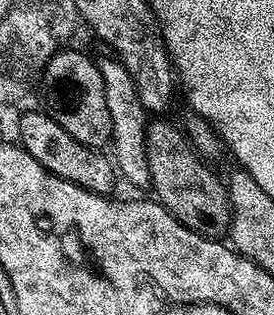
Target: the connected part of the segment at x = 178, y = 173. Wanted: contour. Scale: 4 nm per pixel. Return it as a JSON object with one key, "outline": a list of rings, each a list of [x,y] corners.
{"outline":[[[150,120],[146,124],[146,155],[148,156],[148,172],[150,186],[155,190],[157,201],[166,207],[173,218],[180,220],[190,230],[202,234],[206,238],[221,239],[230,229],[230,195],[225,181],[222,182],[205,166],[203,159],[196,153],[195,147],[181,129],[178,130],[166,120]]]}

